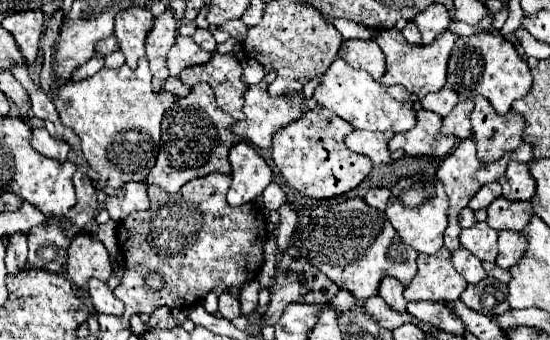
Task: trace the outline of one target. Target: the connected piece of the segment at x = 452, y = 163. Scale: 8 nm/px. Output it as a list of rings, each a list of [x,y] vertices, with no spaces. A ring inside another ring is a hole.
[[[463,139],[457,149],[451,153],[451,157],[447,157],[443,161],[443,165],[439,167],[437,171],[437,179],[443,183],[445,187],[445,193],[449,197],[449,211],[447,211],[447,219],[449,219],[449,227],[445,231],[445,247],[449,251],[457,251],[459,249],[459,233],[461,233],[461,227],[457,223],[457,217],[459,217],[459,211],[463,207],[469,205],[471,197],[485,185],[485,183],[491,183],[491,181],[499,181],[499,177],[503,175],[505,167],[509,161],[523,161],[523,163],[529,163],[533,159],[533,147],[531,145],[521,145],[515,153],[507,153],[503,159],[499,161],[493,161],[491,165],[483,165],[483,161],[479,161],[477,153],[475,153],[475,141],[473,139]]]

